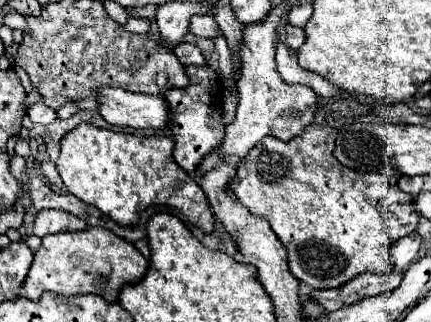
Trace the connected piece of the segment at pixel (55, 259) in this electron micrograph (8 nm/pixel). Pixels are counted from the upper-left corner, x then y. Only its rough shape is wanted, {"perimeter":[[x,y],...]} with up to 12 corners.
{"perimeter":[[106,228],[50,234],[22,296],[102,294],[144,276],[142,252]]}

